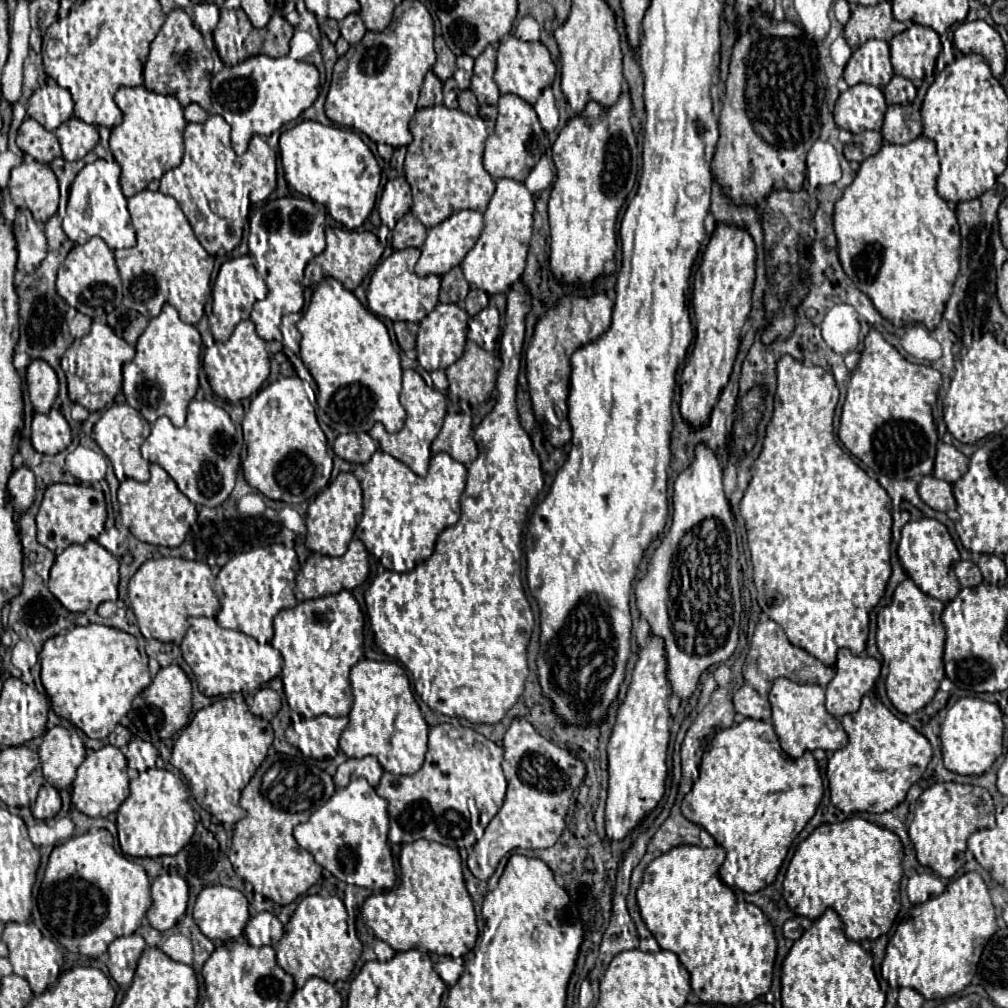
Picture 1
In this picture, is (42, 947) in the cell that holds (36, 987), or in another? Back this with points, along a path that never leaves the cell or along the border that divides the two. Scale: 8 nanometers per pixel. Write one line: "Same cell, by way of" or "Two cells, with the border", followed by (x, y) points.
Same cell, by way of (38, 985)

